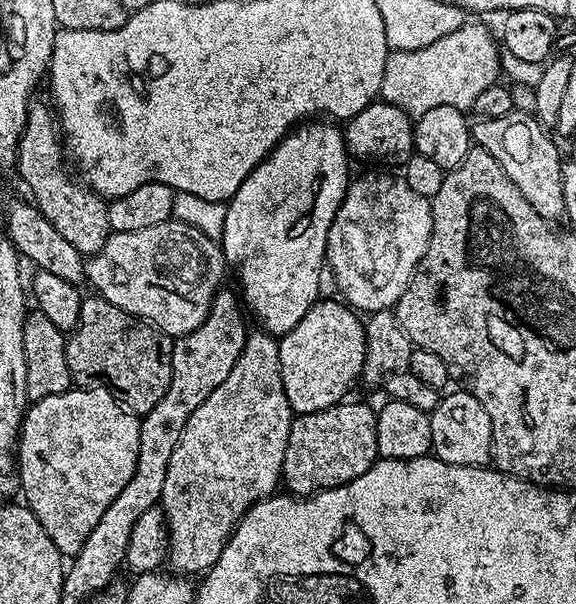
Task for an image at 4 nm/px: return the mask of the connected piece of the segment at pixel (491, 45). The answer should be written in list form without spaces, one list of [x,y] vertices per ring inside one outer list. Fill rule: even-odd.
[[[465,23],[460,29],[420,50],[389,52],[386,71],[382,71],[379,100],[400,108],[412,119],[426,115],[426,111],[433,107],[468,111],[478,94],[497,84],[501,77],[501,50],[493,30],[491,33],[484,25]]]

